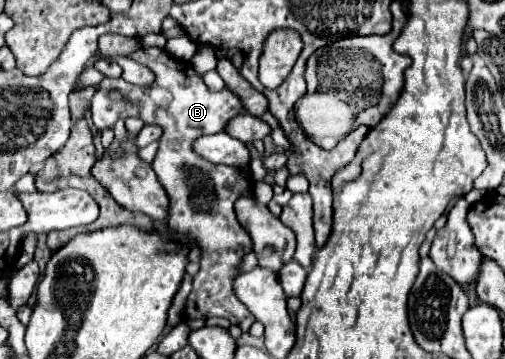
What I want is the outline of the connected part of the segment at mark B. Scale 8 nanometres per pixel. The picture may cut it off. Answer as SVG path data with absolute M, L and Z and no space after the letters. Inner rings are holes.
M138 48L130 54L130 58L142 64L146 62L146 66L150 66L150 70L156 74L156 82L152 88L142 88L128 84L122 78L102 78L90 104L94 126L104 130L114 126L114 114L134 114L144 124L158 124L162 128L152 170L170 198L168 228L192 238L200 246L200 270L192 278L192 300L188 296L184 314L188 320L222 316L232 324L238 324L242 332L248 332L256 318L236 298L232 284L240 276L242 258L252 252L252 238L238 222L234 202L240 196L252 196L252 180L248 180L248 174L236 166L214 164L194 152L194 142L198 136L224 130L230 118L244 112L244 106L228 88L210 92L190 62L172 58L164 48ZM110 88L120 88L130 104L108 100Z

